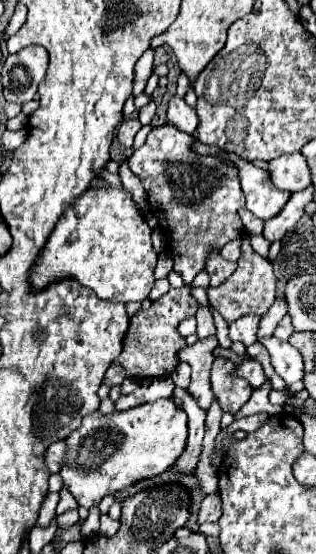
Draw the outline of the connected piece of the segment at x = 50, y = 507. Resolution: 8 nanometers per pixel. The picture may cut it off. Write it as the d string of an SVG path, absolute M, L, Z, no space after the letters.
M50 493L48 499L44 501L44 507L40 509L40 523L36 525L48 525L48 521L56 515L56 505L58 505L58 493Z

